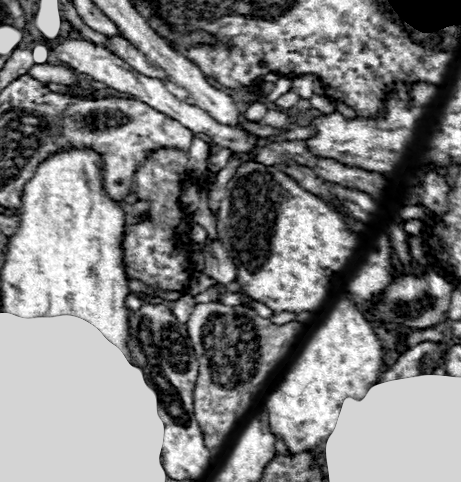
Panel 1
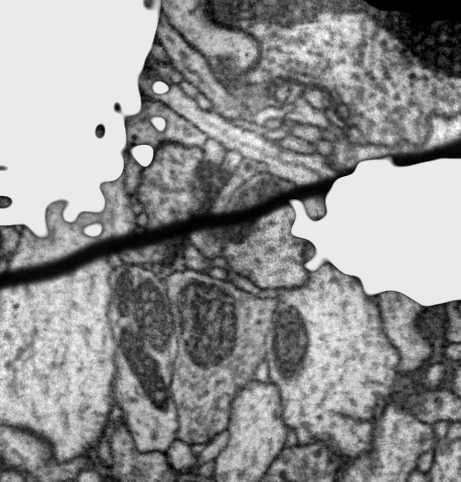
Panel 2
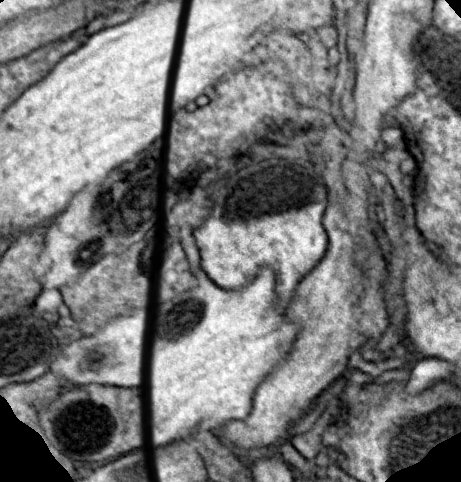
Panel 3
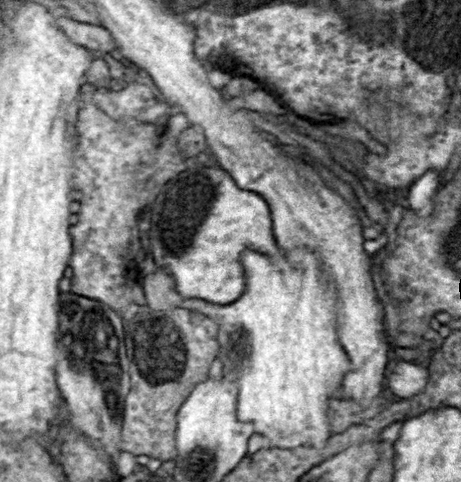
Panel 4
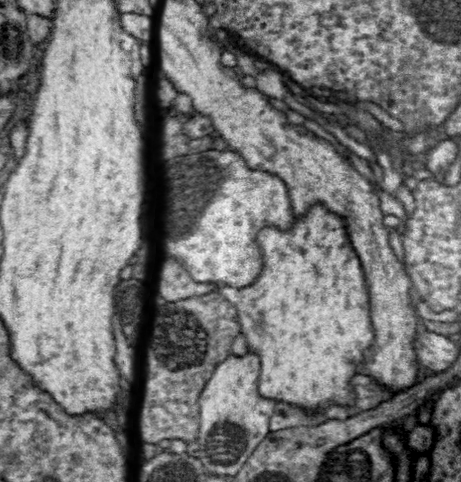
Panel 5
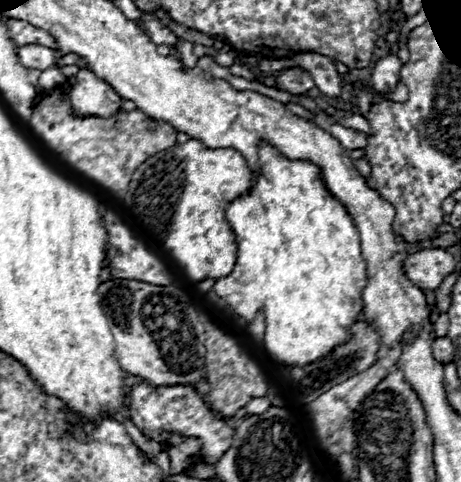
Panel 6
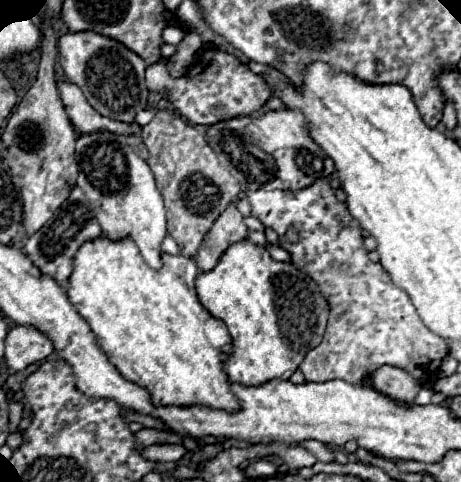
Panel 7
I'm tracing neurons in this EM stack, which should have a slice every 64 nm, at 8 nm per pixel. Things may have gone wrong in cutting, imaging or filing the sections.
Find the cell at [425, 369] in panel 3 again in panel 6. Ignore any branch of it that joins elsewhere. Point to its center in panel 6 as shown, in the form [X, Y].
[386, 72]

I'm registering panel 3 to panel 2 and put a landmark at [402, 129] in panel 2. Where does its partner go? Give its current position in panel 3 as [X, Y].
[448, 240]

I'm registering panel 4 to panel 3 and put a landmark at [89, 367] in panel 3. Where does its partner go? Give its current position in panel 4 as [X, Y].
[202, 478]

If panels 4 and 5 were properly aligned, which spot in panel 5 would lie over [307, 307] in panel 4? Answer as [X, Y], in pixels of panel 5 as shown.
[331, 284]

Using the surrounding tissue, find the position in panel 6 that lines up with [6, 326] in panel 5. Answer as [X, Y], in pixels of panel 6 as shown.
[14, 365]

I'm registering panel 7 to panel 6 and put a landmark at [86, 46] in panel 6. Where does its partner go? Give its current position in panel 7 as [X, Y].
[427, 411]

